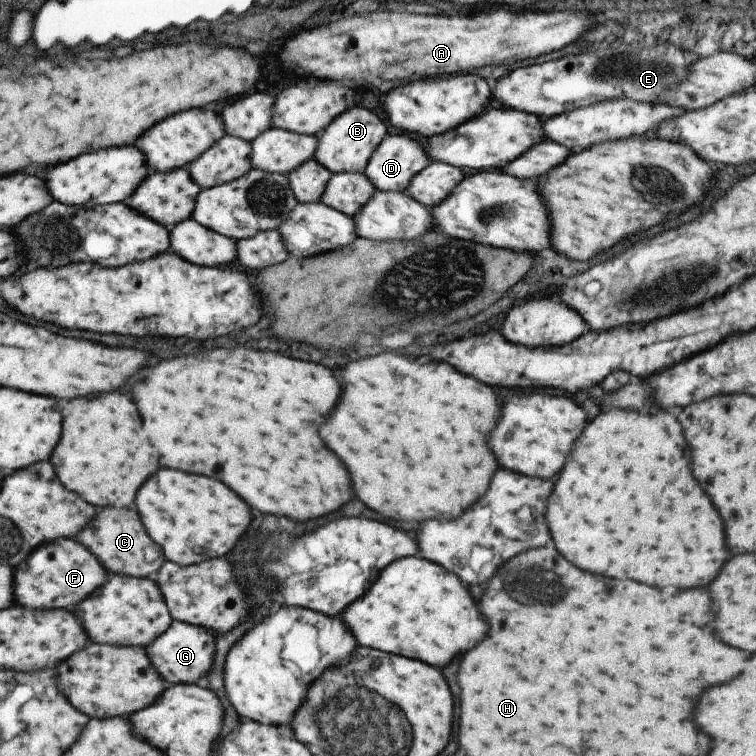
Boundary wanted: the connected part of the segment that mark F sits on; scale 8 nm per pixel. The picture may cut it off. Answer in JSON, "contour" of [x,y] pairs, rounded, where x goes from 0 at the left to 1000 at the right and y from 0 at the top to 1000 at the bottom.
{"contour":[[[101,712],[74,713],[44,728],[19,751],[21,799],[38,806],[94,808],[142,769],[142,759],[128,735]]]}

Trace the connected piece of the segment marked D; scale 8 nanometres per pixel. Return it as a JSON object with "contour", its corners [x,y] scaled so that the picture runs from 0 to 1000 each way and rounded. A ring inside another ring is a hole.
{"contour":[[[512,177],[479,226],[500,253],[534,255],[546,233],[570,216],[562,196],[537,177]]]}

